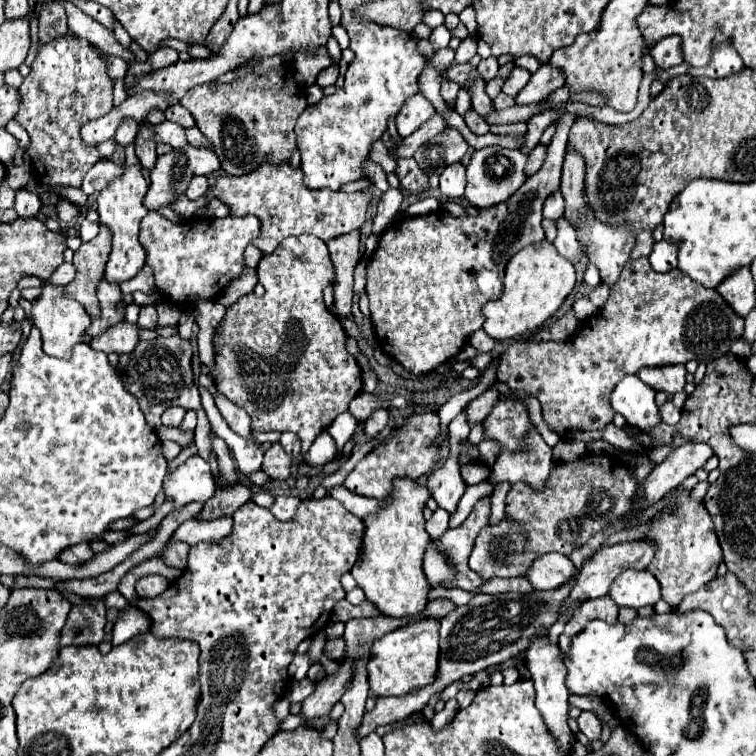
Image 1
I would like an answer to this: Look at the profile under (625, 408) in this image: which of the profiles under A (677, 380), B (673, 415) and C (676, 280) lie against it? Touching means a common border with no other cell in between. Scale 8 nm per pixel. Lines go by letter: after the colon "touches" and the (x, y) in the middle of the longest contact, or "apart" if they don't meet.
A: touches (645, 383)
B: touches (660, 413)
C: touches (614, 388)

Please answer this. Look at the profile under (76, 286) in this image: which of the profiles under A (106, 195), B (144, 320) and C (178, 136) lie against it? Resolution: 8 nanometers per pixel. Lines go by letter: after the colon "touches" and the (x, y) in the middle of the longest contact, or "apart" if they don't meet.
A: touches (110, 247)
B: apart
C: apart

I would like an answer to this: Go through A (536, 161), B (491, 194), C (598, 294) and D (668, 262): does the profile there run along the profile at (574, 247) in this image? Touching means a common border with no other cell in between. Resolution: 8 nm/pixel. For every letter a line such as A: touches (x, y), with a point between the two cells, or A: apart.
A: apart
B: apart
C: apart
D: apart

